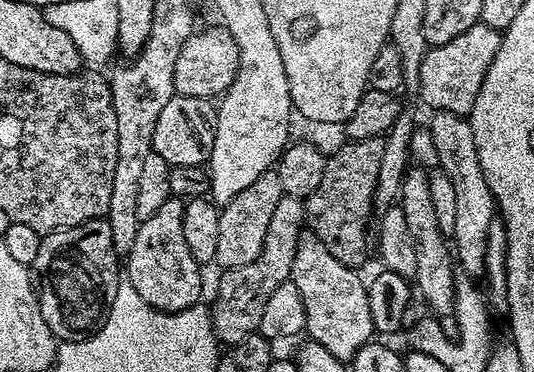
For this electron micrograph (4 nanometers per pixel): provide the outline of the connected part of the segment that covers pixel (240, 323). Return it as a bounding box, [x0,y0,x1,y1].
[211,196,306,346]

